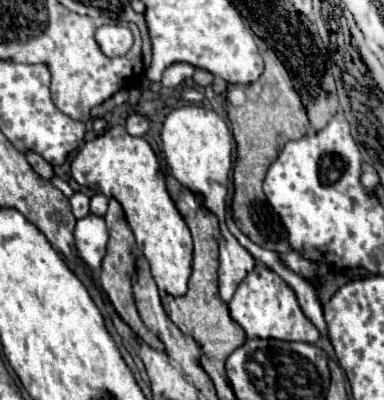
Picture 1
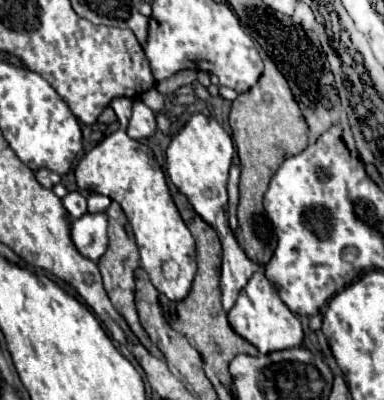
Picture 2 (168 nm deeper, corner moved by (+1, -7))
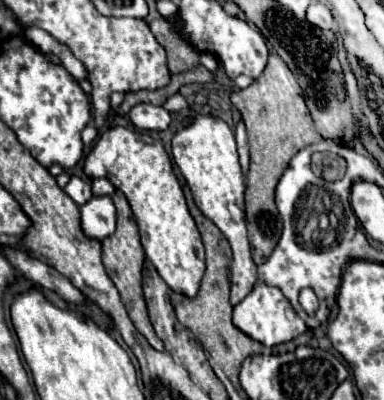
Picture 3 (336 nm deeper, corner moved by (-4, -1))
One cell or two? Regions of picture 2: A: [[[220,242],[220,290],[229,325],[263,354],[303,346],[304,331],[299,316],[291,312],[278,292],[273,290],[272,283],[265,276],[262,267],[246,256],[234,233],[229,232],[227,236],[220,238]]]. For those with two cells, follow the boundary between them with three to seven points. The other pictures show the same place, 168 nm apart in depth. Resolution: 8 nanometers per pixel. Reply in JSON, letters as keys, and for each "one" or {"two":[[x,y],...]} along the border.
{"A":{"two":[[261,270],[257,270],[241,288],[234,304],[227,312]]}}

